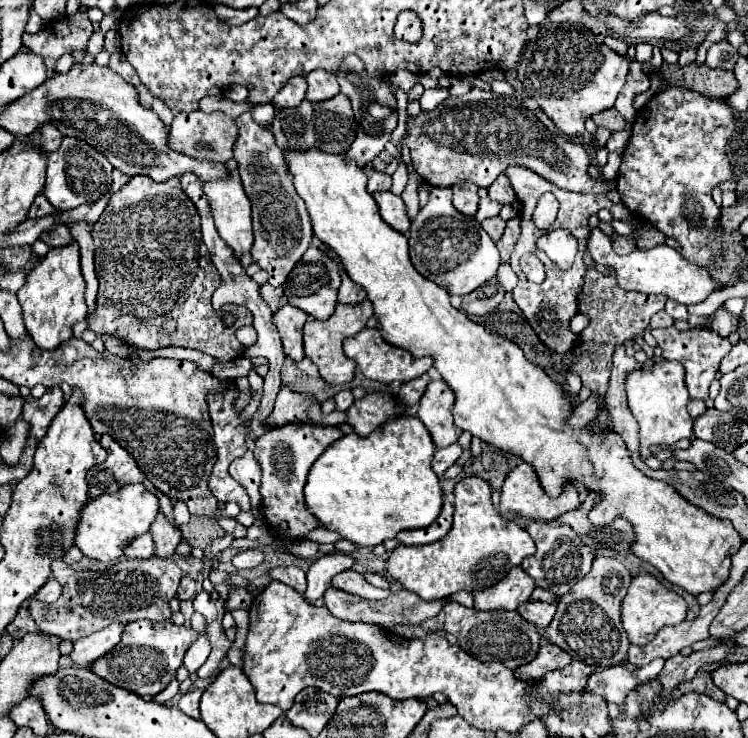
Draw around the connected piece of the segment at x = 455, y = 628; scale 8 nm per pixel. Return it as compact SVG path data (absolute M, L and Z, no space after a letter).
M448 602L436 618L422 622L420 628L430 632L444 630L448 634L454 634L458 638L458 646L464 646L464 650L468 650L468 654L472 654L480 662L498 660L510 670L516 670L522 664L532 662L540 648L540 632L536 630L536 626L524 622L524 618L520 618L518 612L508 612L508 610L482 612L476 608L466 608L458 602Z

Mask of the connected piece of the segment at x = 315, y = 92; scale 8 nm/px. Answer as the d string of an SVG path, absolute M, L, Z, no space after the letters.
M316 70L316 72L306 74L306 82L308 82L306 100L312 100L312 102L328 100L340 92L336 76L328 74L326 70Z

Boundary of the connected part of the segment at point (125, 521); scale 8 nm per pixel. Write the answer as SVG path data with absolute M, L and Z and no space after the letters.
M128 484L124 488L120 488L114 494L102 494L98 498L94 498L92 502L88 502L88 506L84 506L82 516L80 516L80 526L78 526L78 534L76 534L76 546L82 550L84 556L92 558L92 560L102 560L102 562L112 562L118 560L124 554L124 548L136 538L142 536L150 530L152 520L156 518L156 514L160 512L158 506L158 498L146 490L144 484Z

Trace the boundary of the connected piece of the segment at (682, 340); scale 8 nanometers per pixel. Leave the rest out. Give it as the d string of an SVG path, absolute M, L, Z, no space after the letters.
M674 326L672 328L658 328L652 330L652 336L656 338L658 346L662 348L662 356L666 360L678 360L682 362L684 370L686 370L686 386L690 392L690 398L694 400L706 400L708 398L708 388L718 372L720 360L730 352L732 344L728 342L728 338L718 336L712 330L686 330L686 332L678 332Z

